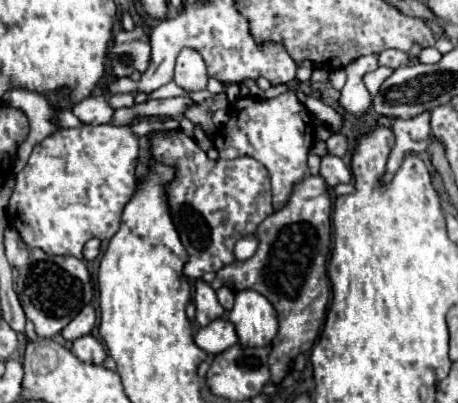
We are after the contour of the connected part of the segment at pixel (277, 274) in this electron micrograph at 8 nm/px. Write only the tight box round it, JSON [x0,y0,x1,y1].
[213,176,331,384]

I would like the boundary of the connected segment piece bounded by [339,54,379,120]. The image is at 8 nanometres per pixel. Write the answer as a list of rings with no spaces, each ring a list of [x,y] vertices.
[[[379,54],[361,56],[359,60],[355,60],[349,66],[345,66],[347,84],[341,90],[339,104],[347,114],[351,114],[357,120],[363,118],[369,112],[369,106],[371,106],[371,94],[367,92],[367,88],[365,88],[361,78],[363,78],[365,72],[371,72],[377,66],[379,66]]]

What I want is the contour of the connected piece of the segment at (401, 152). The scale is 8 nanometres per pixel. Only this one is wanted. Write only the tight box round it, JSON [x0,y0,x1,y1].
[385,112,431,180]

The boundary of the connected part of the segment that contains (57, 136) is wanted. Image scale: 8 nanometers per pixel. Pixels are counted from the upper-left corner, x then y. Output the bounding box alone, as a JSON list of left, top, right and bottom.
[7,124,137,260]

